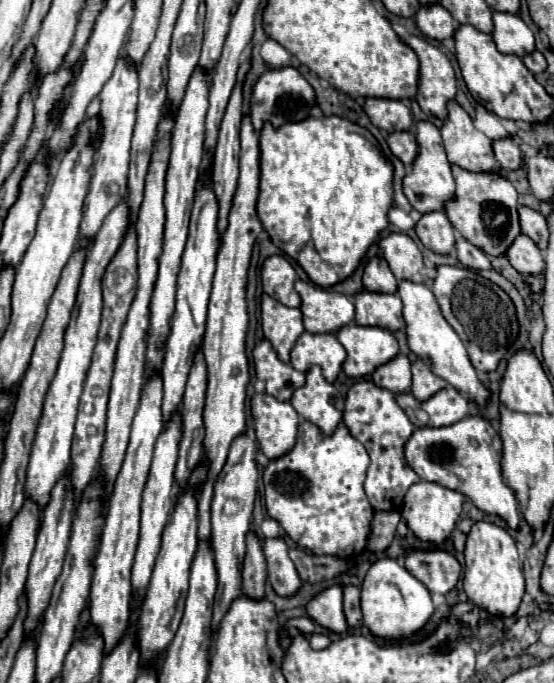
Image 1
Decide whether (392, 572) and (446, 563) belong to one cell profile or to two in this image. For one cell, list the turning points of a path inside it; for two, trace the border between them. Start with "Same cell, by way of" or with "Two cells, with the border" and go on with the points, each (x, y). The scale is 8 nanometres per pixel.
Two cells, with the border (401, 562), (408, 569), (408, 572), (411, 572), (412, 576), (420, 580), (433, 595)

